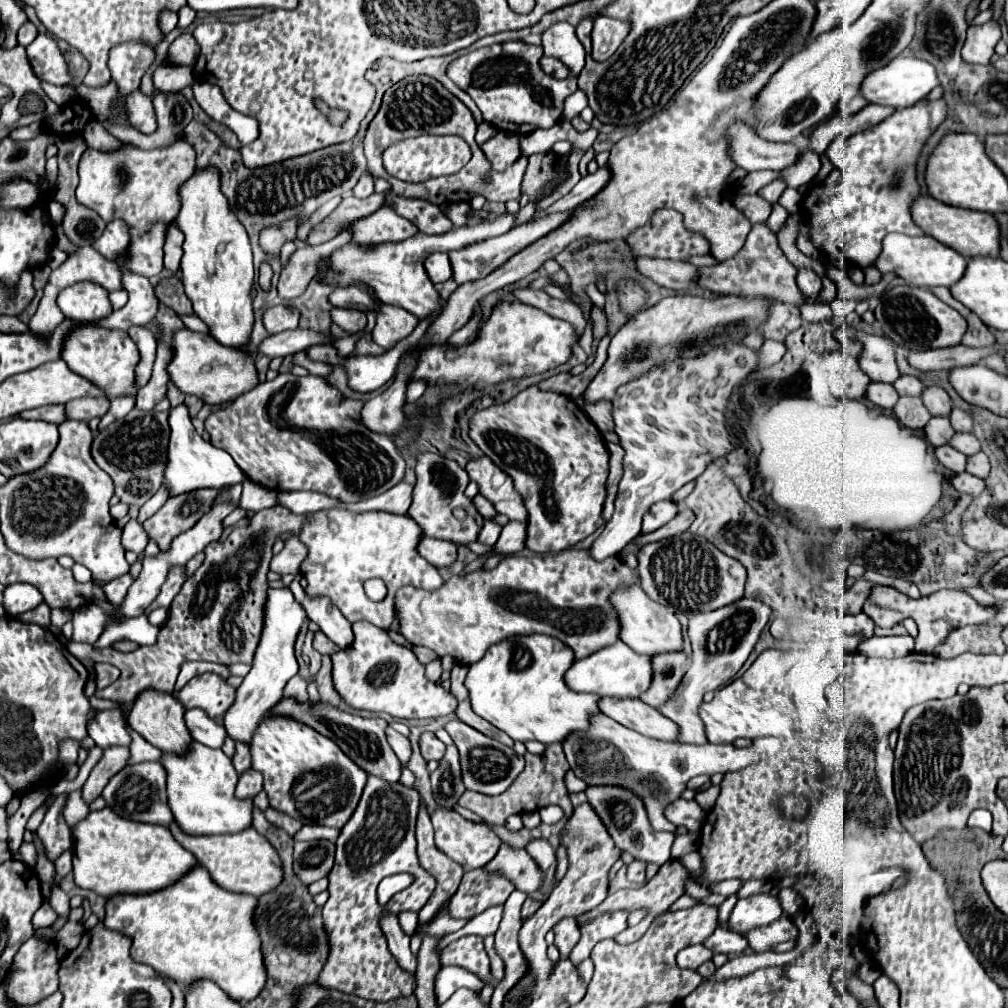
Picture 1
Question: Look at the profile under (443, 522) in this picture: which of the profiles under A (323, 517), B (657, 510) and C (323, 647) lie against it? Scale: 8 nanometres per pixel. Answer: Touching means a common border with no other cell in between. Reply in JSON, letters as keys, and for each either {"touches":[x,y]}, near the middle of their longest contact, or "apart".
{"A":{"touches":[415,522]},"B":"apart","C":"apart"}

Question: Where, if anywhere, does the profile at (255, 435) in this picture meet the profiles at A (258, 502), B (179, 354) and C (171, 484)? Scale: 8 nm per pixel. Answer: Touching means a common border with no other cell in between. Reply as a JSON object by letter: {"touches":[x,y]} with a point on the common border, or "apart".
{"A":{"touches":[260,485]},"B":{"touches":[241,394]},"C":{"touches":[229,455]}}

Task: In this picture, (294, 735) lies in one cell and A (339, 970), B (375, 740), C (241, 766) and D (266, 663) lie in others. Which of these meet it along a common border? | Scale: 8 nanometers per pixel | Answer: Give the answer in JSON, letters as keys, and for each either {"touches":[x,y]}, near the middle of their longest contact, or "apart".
{"A":{"touches":[357,803]},"B":{"touches":[326,736]},"C":{"touches":[250,755]},"D":{"touches":[256,729]}}

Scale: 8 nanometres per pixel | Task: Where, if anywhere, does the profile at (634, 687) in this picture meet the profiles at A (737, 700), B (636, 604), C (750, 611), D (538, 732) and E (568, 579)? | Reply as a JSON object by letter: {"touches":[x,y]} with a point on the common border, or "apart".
{"A":"apart","B":{"touches":[633,649]},"C":"apart","D":{"touches":[573,689]},"E":{"touches":[596,651]}}

